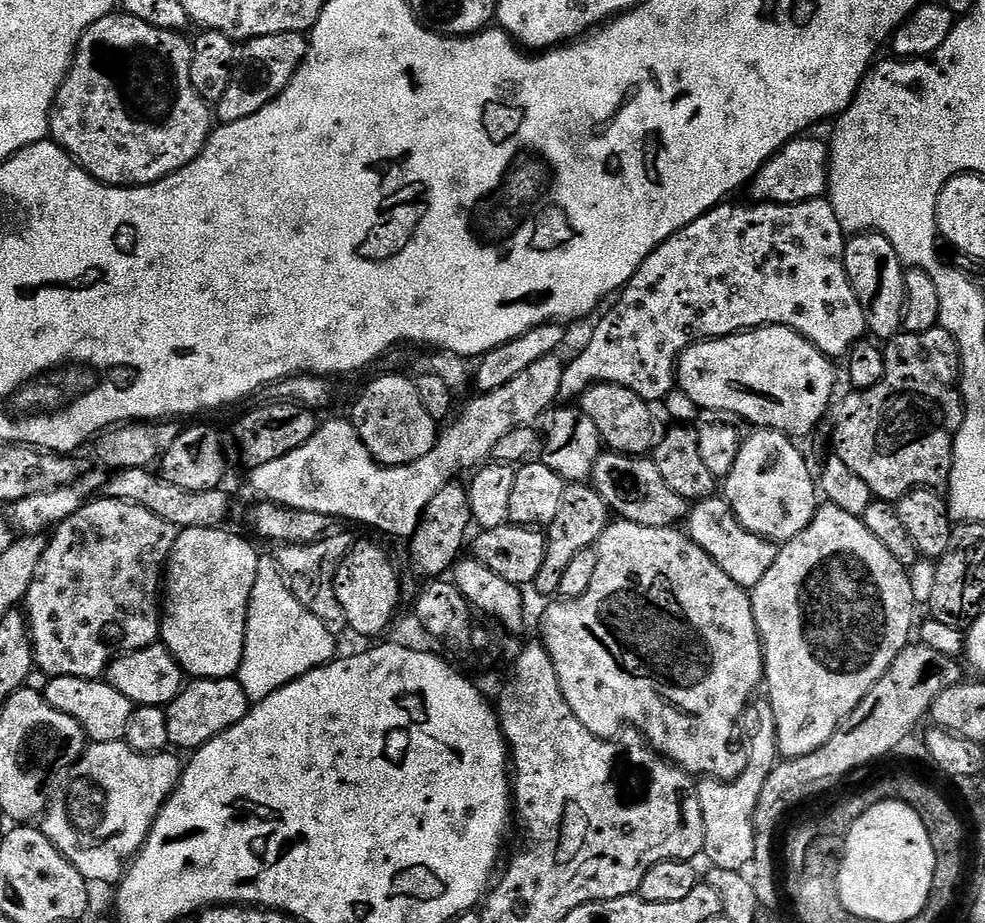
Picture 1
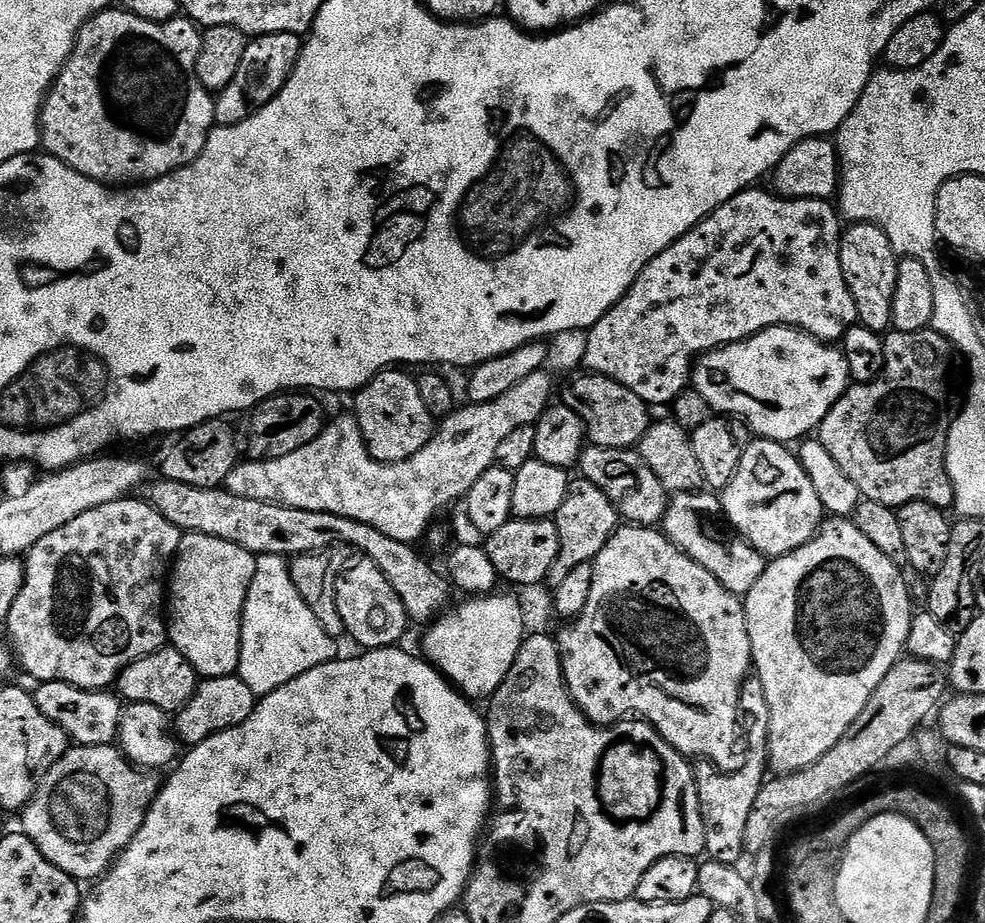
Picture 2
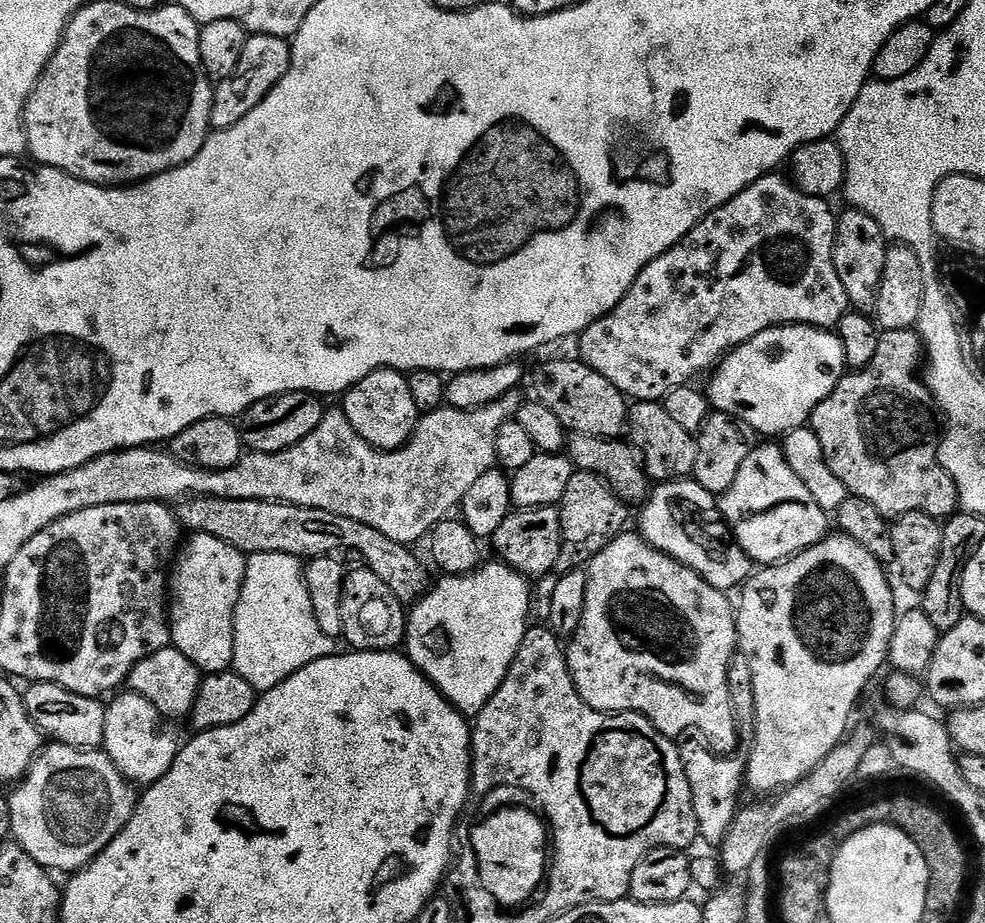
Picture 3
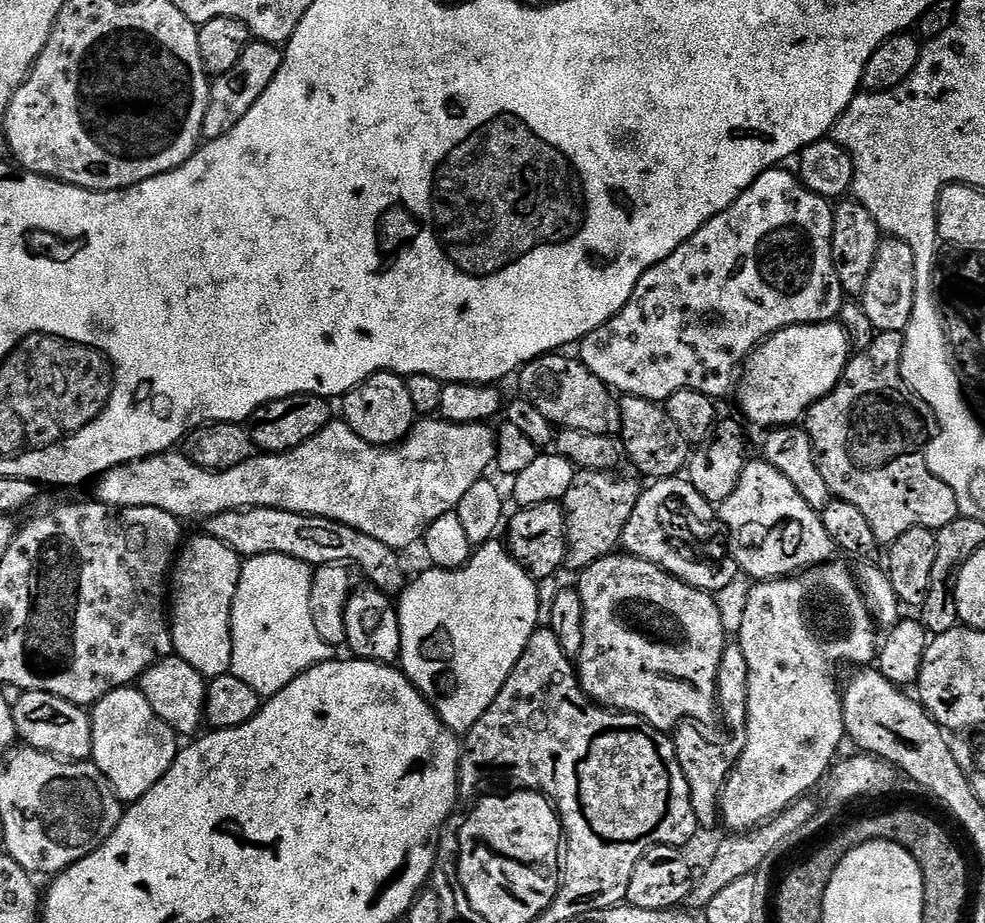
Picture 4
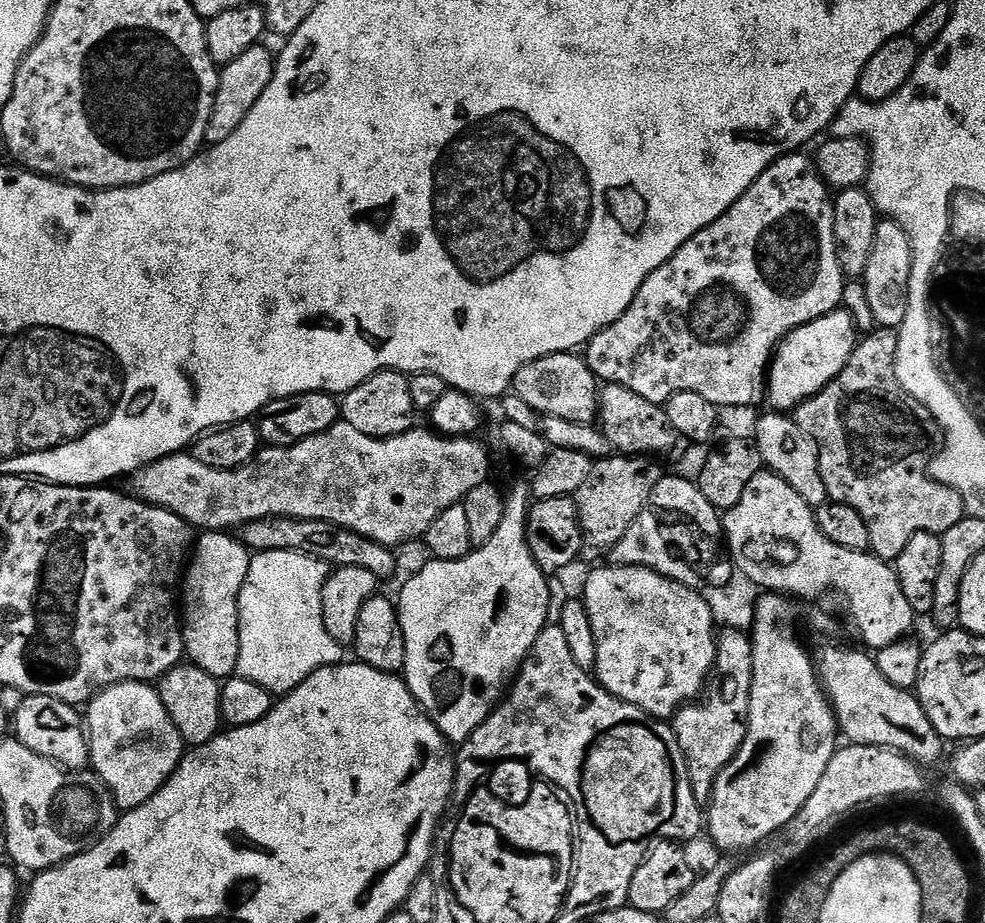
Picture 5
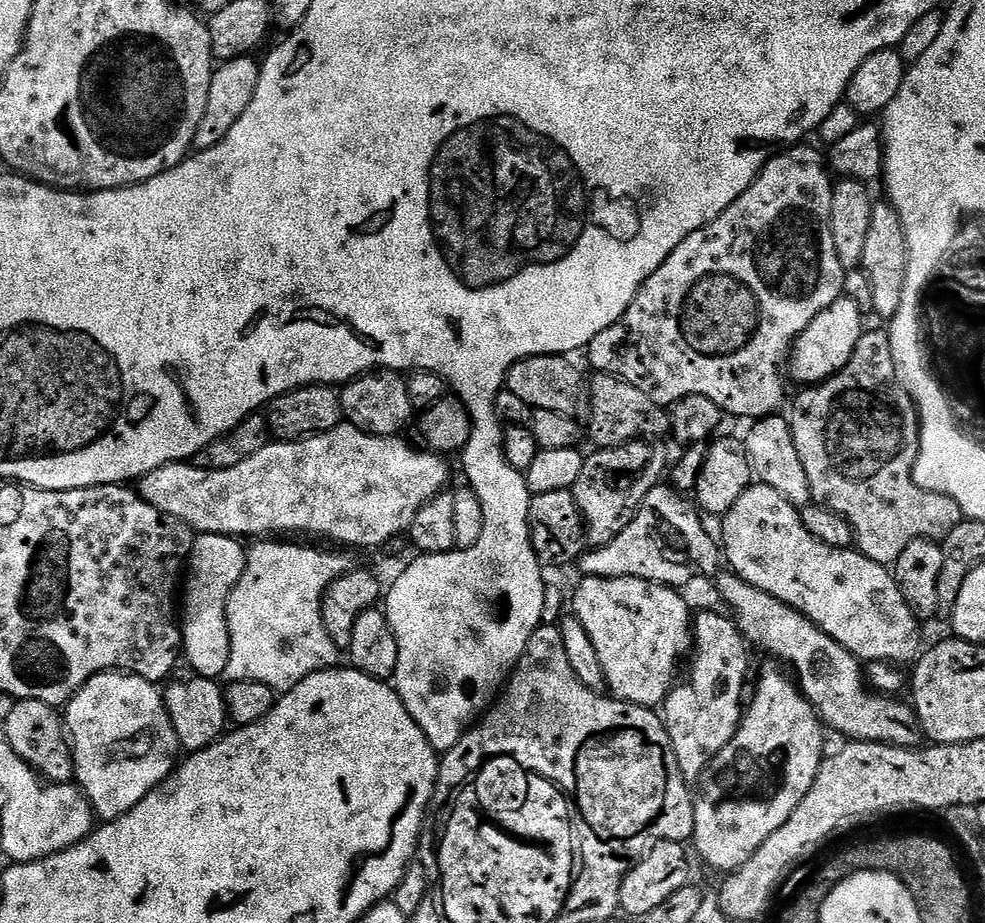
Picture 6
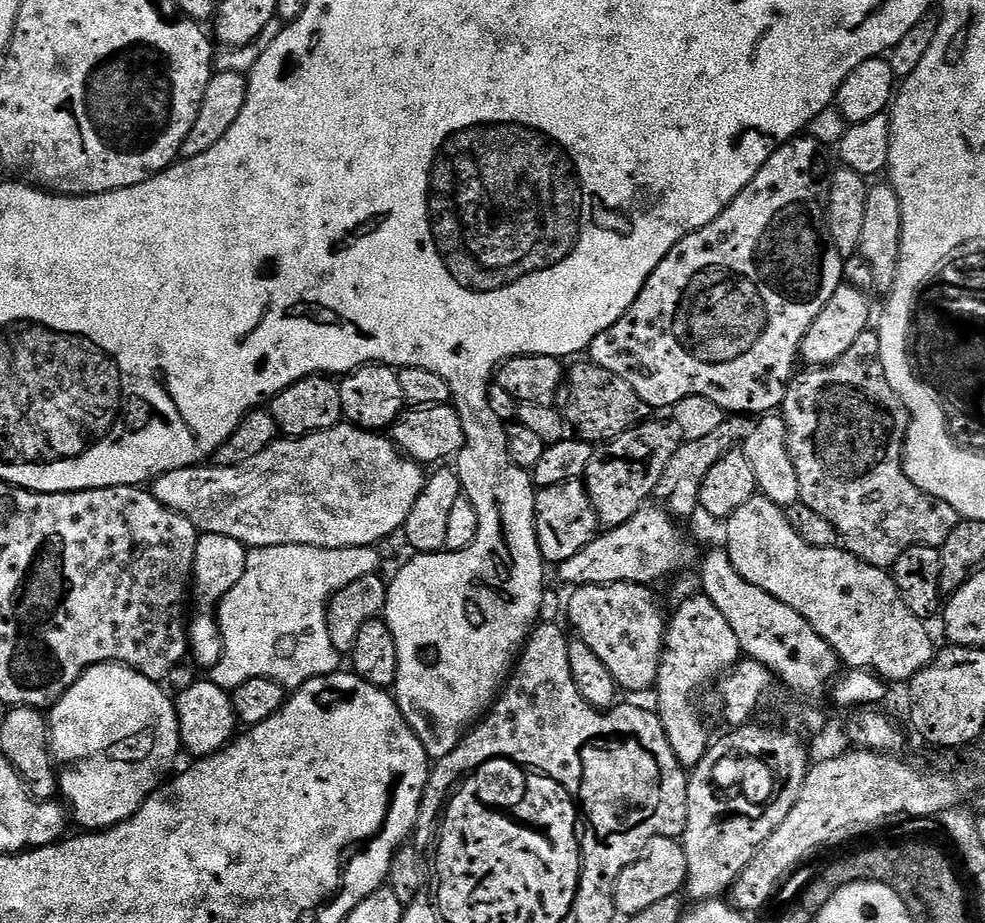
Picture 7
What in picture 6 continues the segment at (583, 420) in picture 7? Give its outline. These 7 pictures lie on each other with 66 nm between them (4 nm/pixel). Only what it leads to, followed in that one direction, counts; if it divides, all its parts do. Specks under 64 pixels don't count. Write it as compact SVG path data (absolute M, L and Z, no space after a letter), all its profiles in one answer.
M596 372L592 380L592 413L586 420L586 432L597 440L600 448L616 448L620 444L629 444L631 440L648 440L652 436L668 436L672 431L672 417L665 405L654 402L617 376L608 376Z

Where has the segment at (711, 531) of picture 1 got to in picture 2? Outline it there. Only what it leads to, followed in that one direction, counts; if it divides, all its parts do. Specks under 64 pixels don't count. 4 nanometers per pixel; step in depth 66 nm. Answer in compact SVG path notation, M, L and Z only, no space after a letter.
M708 490L673 495L668 501L668 509L664 511L662 531L674 546L678 546L687 556L692 556L702 566L706 566L706 570L710 570L710 574L714 574L718 582L726 586L726 590L742 598L750 590L750 586L754 586L754 582L762 578L766 558L757 548L751 548L749 544L743 542L719 544L716 540L707 540L704 537L701 516L716 513L719 515L721 510L721 497Z

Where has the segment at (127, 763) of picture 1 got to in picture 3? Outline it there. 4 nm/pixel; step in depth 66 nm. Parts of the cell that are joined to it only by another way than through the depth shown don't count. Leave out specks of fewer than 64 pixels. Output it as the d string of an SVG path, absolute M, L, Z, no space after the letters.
M49 743L32 761L32 767L11 789L8 801L10 836L34 862L57 873L75 874L100 855L112 839L130 822L136 809L138 792L124 781L125 773L103 750L81 750L65 744Z

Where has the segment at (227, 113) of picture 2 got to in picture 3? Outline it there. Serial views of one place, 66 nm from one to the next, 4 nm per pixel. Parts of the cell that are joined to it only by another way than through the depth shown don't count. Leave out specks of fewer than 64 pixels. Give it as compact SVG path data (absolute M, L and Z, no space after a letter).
M270 34L249 35L246 50L242 50L242 58L232 76L219 81L212 94L212 128L219 130L234 126L250 110L254 110L282 82L286 70L290 70L292 46L285 37Z

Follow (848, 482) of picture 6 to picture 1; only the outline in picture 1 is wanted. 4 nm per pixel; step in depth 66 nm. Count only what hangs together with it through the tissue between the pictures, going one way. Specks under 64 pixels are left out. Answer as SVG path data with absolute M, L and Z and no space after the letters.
M939 326L926 330L925 332L906 332L901 331L892 337L883 345L884 361L886 362L886 374L882 374L882 382L878 382L878 386L873 388L865 388L863 390L849 391L849 396L839 404L835 409L836 425L832 428L832 444L834 454L838 458L842 458L842 462L846 462L846 466L850 466L850 470L854 470L854 474L858 474L858 478L862 478L862 482L866 482L866 486L870 486L873 497L885 502L895 502L911 492L913 488L930 488L940 490L947 485L950 474L952 473L952 451L954 450L954 442L958 430L964 421L964 402L961 400L961 389L958 385L961 383L962 365L960 362L960 348L956 344L956 339L952 335Z

